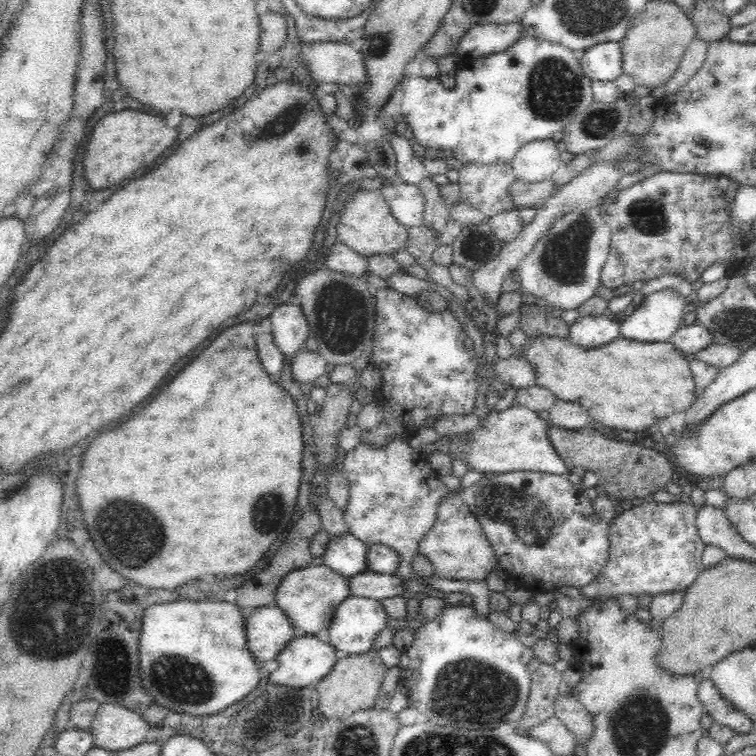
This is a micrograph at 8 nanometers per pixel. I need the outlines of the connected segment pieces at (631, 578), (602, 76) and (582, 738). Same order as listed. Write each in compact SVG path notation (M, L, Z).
M687 499L681 502L645 502L626 508L609 526L609 560L601 576L580 589L586 598L612 598L620 593L635 596L684 591L704 570L702 556L707 546L698 534L698 508Z
M614 41L592 46L579 54L581 68L592 81L616 81L623 74L621 42Z
M559 695L554 714L569 728L580 744L586 744L596 736L592 716L577 698Z

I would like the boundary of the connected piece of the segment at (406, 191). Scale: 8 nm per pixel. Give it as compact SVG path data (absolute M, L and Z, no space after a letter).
M398 182L384 184L378 191L388 203L392 215L405 228L423 223L425 198L418 186Z

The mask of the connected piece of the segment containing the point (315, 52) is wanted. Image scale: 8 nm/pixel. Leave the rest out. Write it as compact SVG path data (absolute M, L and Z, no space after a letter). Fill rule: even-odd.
M322 42L306 45L302 51L302 59L309 66L317 83L337 83L348 86L360 86L368 88L368 68L362 51L354 50L349 43Z

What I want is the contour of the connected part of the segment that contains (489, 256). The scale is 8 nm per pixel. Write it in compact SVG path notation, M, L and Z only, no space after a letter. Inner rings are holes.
M486 222L480 226L463 227L451 245L453 262L476 270L484 262L492 260L504 246L504 242L494 236L489 223Z

